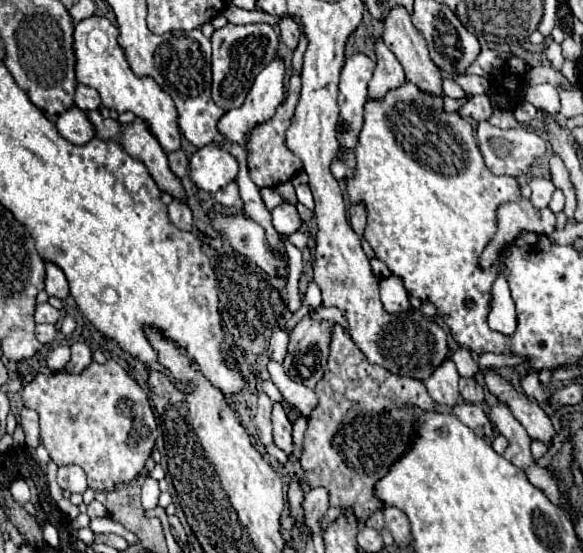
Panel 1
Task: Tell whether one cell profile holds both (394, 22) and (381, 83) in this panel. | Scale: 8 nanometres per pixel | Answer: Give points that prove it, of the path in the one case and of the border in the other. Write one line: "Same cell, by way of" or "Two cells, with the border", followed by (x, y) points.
Two cells, with the border (382, 38), (385, 45), (389, 47), (393, 55), (397, 57), (397, 61), (403, 66), (406, 82)

